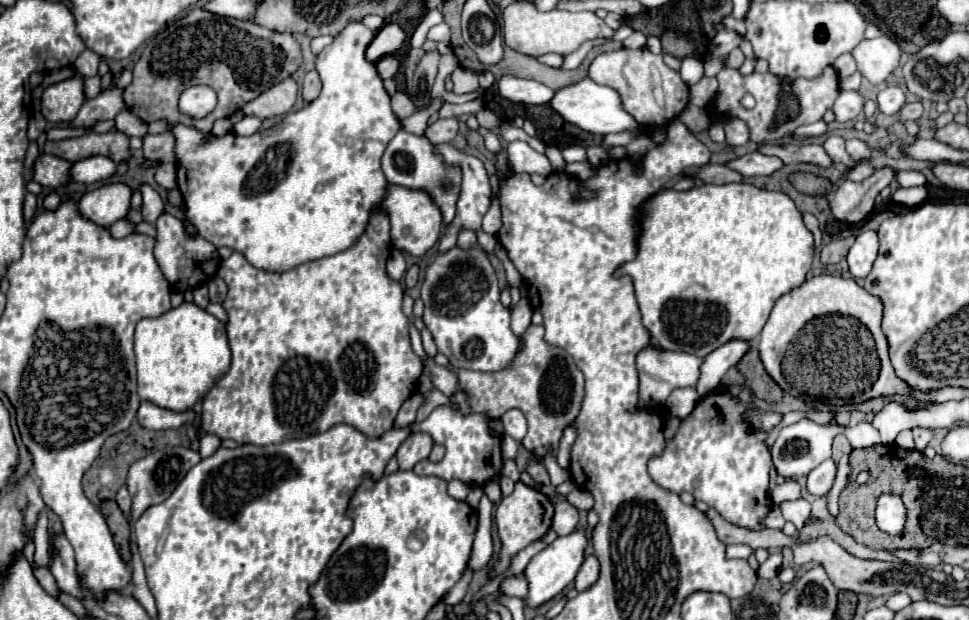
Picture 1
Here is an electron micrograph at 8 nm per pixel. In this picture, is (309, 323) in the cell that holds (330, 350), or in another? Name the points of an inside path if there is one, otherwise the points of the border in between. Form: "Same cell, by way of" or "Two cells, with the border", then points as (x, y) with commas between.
Same cell, by way of (323, 342)

